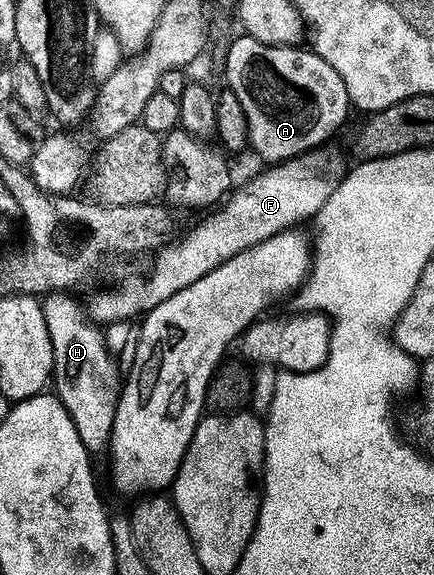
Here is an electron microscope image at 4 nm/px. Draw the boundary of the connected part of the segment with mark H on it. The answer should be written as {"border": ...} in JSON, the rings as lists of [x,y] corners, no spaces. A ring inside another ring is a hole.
{"border":[[[68,293],[49,294],[43,300],[43,315],[51,344],[53,345],[53,367],[52,367],[52,387],[65,409],[68,410],[70,418],[76,423],[77,434],[80,435],[81,442],[91,453],[102,452],[109,446],[111,429],[114,426],[115,411],[118,406],[118,399],[121,393],[122,377],[114,363],[115,358],[105,345],[103,330],[90,321],[83,309],[83,306],[72,299]]]}

